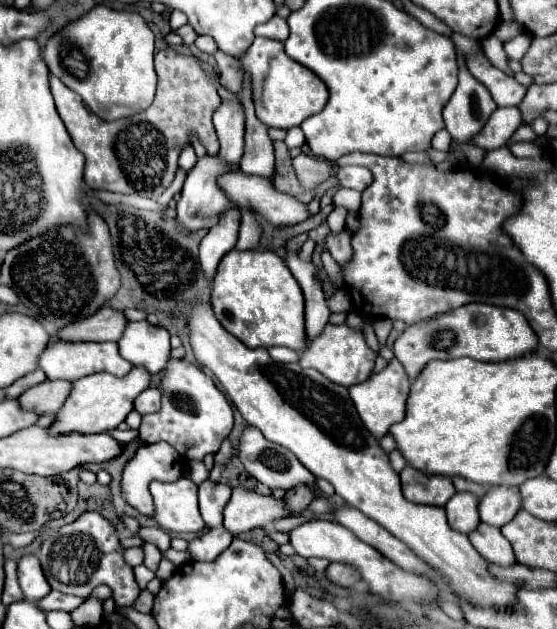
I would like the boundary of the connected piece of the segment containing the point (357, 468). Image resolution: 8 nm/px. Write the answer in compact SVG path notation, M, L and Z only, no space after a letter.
M192 304L190 344L196 360L214 372L250 426L256 426L266 440L288 448L316 478L328 480L344 502L408 544L420 560L430 564L446 580L458 602L496 610L518 606L516 592L520 586L496 582L488 574L488 560L476 552L468 536L448 526L444 508L414 504L402 496L398 474L390 468L388 456L364 428L356 410L352 422L352 400L344 386L330 382L318 370L304 370L298 364L278 364L268 356L266 348L252 350L244 346L220 326L210 304Z

